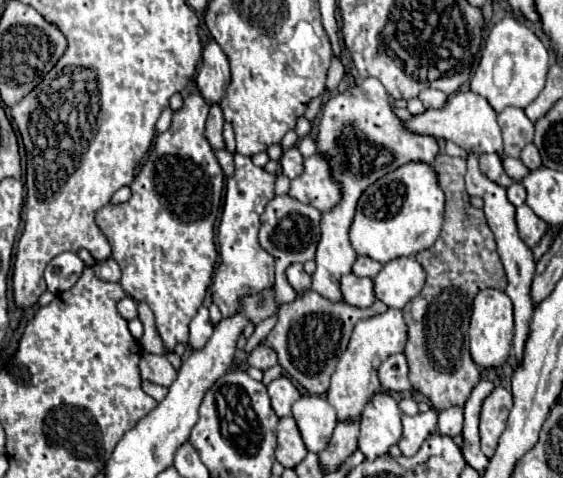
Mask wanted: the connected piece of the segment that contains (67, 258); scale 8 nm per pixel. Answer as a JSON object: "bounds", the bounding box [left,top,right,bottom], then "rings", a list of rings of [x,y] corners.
{"bounds":[44,251,84,295],"rings":[[[70,251],[56,255],[54,261],[56,261],[56,271],[58,273],[54,273],[54,279],[48,277],[50,271],[52,271],[50,269],[52,263],[50,263],[48,269],[46,269],[46,277],[44,279],[46,279],[48,291],[52,291],[56,295],[56,293],[62,293],[64,289],[70,289],[78,281],[80,269],[84,269],[84,261],[76,253],[70,253]]]}

